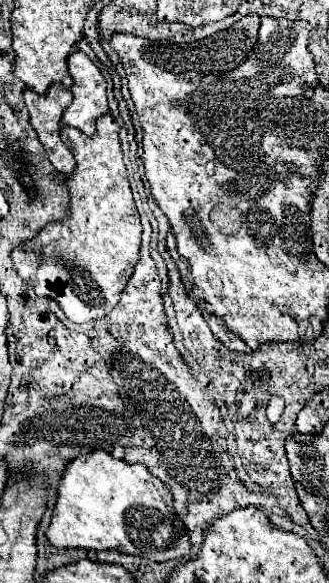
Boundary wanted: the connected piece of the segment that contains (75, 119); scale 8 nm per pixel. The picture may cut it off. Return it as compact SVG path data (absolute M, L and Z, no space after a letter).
M73 51L67 59L67 65L73 79L73 101L63 111L61 121L69 127L77 127L85 135L93 135L95 121L109 111L105 79L101 71L91 63L91 59L81 51Z

